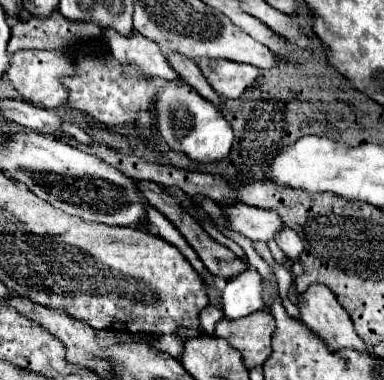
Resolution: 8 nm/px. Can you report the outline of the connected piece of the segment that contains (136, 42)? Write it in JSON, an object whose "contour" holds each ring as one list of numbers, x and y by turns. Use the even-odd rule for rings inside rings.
{"contour":[[104,28,102,34,108,38,110,44,110,52,116,56,118,62,126,64,132,62,136,64,140,70,144,70,148,76,158,76,158,78,166,78,166,80,176,80,178,74,172,70,172,66,168,66,164,54,160,52,160,48,144,38,140,32,132,30,128,36,116,32,114,28]]}

